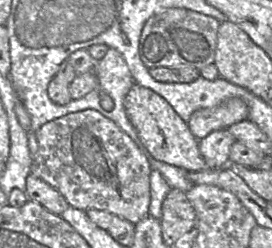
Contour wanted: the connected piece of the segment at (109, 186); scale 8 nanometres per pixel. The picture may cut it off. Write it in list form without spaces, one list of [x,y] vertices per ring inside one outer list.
[[[86,109],[64,115],[35,132],[38,150],[31,174],[58,191],[76,209],[97,209],[133,224],[149,215],[151,165],[144,151],[112,120]]]

